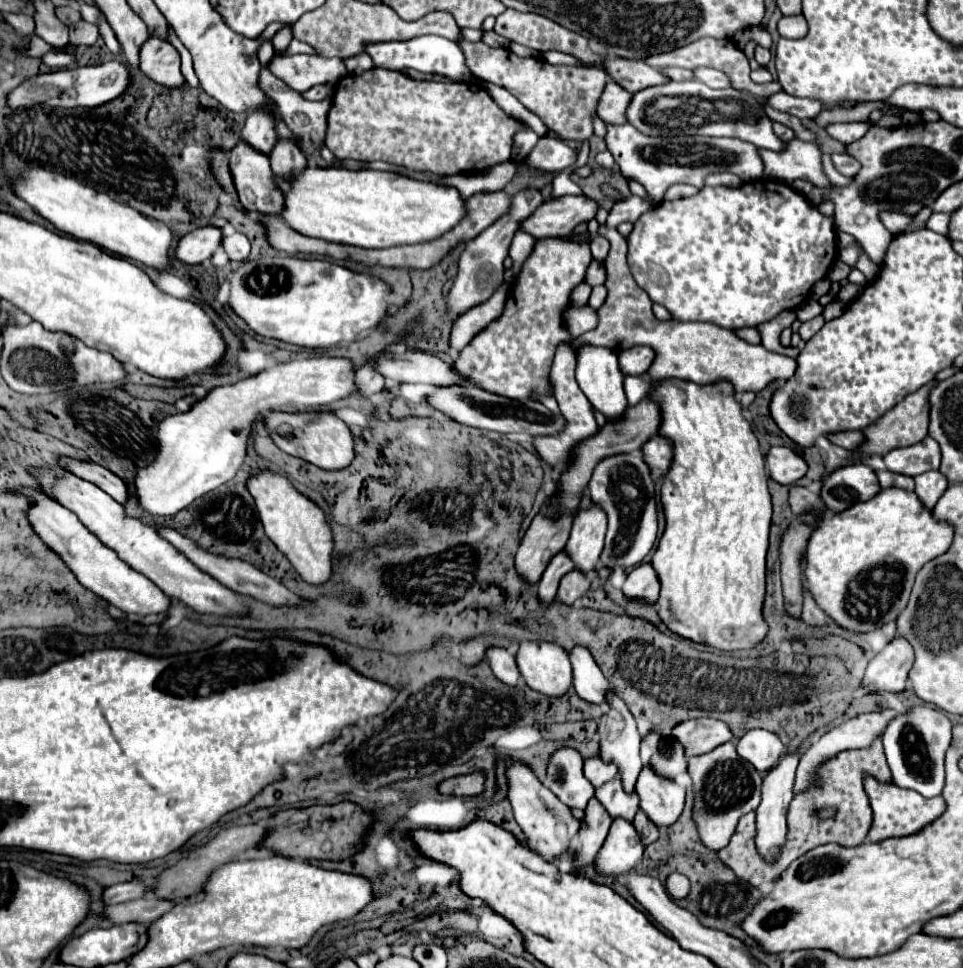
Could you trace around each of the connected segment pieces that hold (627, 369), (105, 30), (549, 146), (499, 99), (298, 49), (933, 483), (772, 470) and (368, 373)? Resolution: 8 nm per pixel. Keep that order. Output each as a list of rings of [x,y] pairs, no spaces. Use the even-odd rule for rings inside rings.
[[[633,346],[619,352],[619,368],[623,376],[643,376],[653,362],[653,350],[649,346]]]
[[[103,22],[99,25],[99,33],[100,36],[102,36],[108,49],[113,54],[117,54],[120,51],[121,47],[115,36],[115,33],[107,22]]]
[[[541,138],[539,144],[527,156],[529,166],[547,170],[547,172],[561,172],[571,168],[577,162],[577,150],[569,148],[563,140],[557,138]]]
[[[483,84],[483,86],[485,86],[485,90],[489,90],[489,96],[491,96],[505,112],[513,114],[513,118],[521,118],[523,122],[527,122],[539,136],[545,134],[547,126],[545,126],[533,112],[529,112],[513,94],[509,94],[505,88],[495,86],[495,84]]]
[[[293,39],[290,42],[290,45],[288,46],[286,52],[286,55],[294,55],[294,54],[310,54],[315,55],[315,50],[308,44],[304,42],[300,42],[296,39]]]
[[[929,470],[925,474],[915,476],[915,492],[921,498],[921,502],[929,508],[937,504],[937,500],[947,490],[947,478],[941,470]]]
[[[773,446],[767,452],[765,462],[767,462],[769,476],[779,484],[793,484],[807,472],[805,460],[785,446]]]
[[[371,360],[371,362],[367,362],[367,364],[357,368],[357,382],[361,386],[359,392],[363,396],[379,392],[385,386],[385,378],[381,378],[381,374],[375,370],[375,366],[377,366],[377,362]]]

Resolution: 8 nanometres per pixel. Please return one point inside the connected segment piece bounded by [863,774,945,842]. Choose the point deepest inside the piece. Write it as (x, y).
(897, 811)

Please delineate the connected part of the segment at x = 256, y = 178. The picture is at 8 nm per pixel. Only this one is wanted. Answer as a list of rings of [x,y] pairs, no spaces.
[[[239,142],[231,152],[229,152],[229,168],[233,176],[233,184],[237,190],[237,196],[249,214],[263,214],[263,216],[275,216],[281,214],[283,208],[283,190],[277,186],[277,176],[273,174],[269,166],[269,158],[265,154],[259,154],[245,142]]]

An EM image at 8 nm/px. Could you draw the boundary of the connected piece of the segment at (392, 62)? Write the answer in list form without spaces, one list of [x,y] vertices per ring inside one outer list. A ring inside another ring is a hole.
[[[419,36],[419,38],[403,40],[403,42],[379,42],[377,46],[367,46],[365,51],[373,58],[375,66],[383,68],[383,70],[431,72],[431,74],[445,76],[453,82],[461,82],[461,80],[463,82],[475,82],[477,80],[465,62],[463,50],[455,42],[441,38],[441,36]]]

